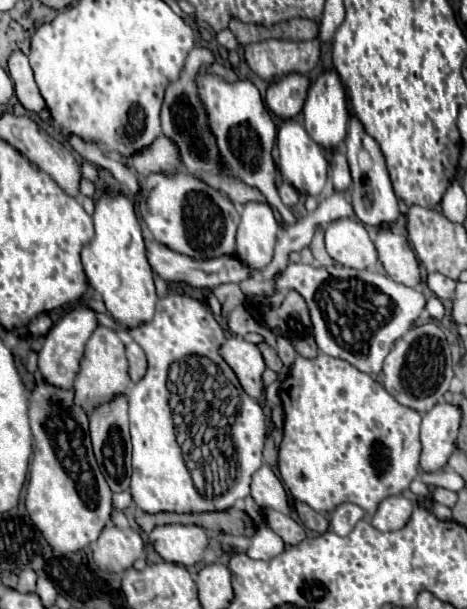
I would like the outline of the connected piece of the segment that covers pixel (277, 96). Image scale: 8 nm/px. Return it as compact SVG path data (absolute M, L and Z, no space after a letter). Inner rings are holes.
M289 74L271 82L265 92L265 106L279 118L287 120L297 116L297 104L305 102L309 80L303 74Z

